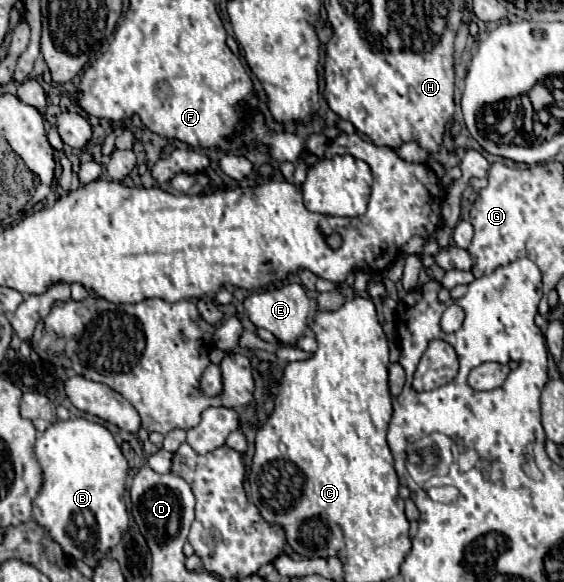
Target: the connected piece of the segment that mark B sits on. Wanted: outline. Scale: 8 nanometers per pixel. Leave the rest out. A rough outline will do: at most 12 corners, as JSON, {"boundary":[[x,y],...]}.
{"boundary":[[53,422],[35,520],[93,566],[129,528],[105,426]]}

